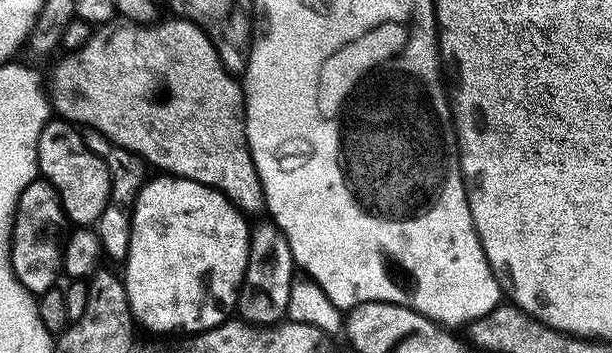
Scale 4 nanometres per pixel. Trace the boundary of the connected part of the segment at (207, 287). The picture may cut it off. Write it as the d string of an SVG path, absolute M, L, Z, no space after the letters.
M175 176L156 177L144 183L144 187L138 192L134 205L131 207L132 231L130 232L130 248L128 249L128 257L123 263L123 266L125 266L124 270L122 269L122 281L128 293L128 303L132 309L133 319L139 325L141 322L148 330L157 330L160 336L172 336L177 332L183 332L185 335L191 336L199 334L202 330L212 330L214 327L221 326L224 322L229 321L231 314L228 313L231 310L233 313L237 309L240 288L244 284L246 260L248 259L249 219L220 190L210 188L206 184L198 184L189 178L177 178Z

